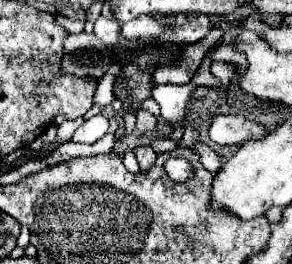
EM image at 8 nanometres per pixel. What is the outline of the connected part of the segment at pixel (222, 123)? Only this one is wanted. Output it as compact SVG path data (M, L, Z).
M213 115L209 125L209 139L221 147L237 145L241 147L245 139L263 139L267 127L259 121L253 121L249 115Z

